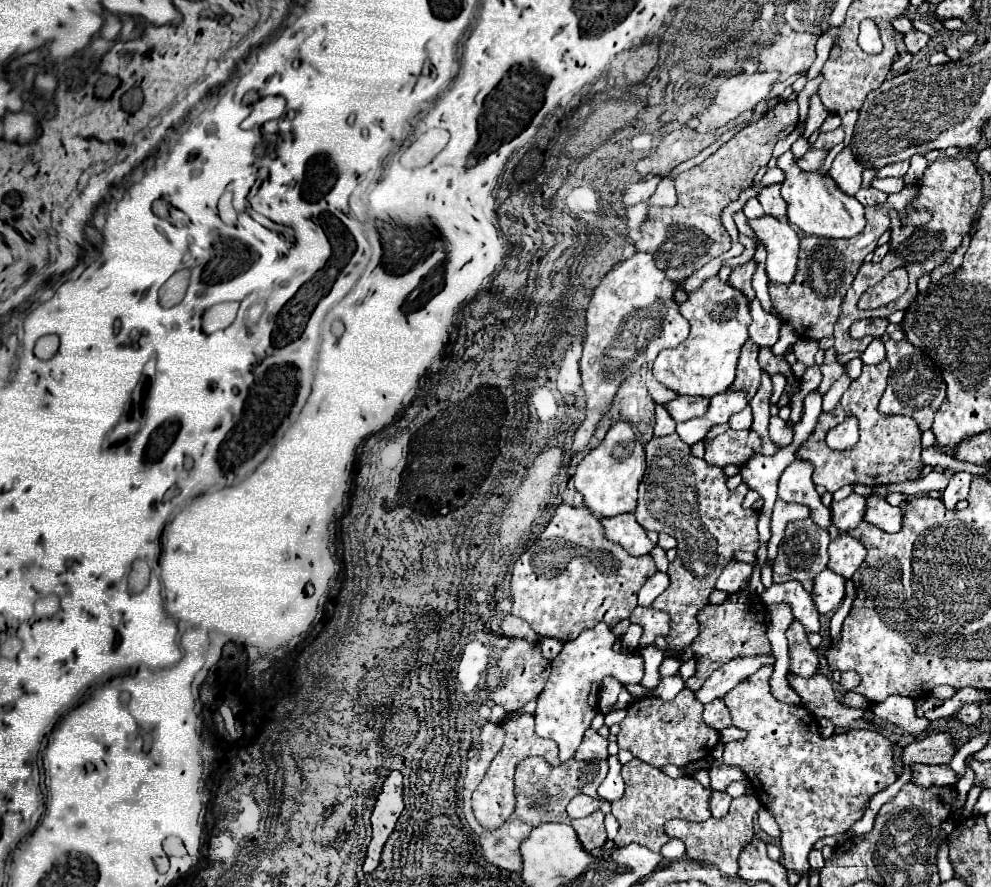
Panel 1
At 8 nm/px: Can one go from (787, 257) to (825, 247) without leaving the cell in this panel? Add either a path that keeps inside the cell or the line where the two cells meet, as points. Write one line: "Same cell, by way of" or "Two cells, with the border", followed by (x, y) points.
Two cells, with the border (770, 281), (786, 285), (793, 282), (793, 278), (796, 277), (802, 234)

